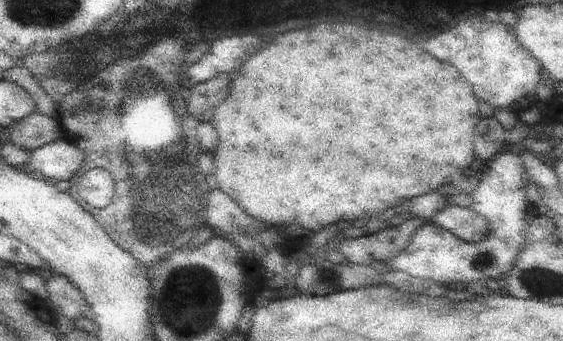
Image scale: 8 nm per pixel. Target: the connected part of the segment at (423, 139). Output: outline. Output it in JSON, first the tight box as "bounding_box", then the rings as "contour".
{"bounding_box":[212,23,483,233],"contour":[[[319,23],[307,29],[275,35],[261,51],[244,61],[232,77],[230,95],[215,108],[212,122],[221,135],[221,141],[217,151],[214,151],[213,173],[219,187],[230,195],[247,215],[258,219],[266,226],[297,223],[317,233],[327,225],[339,222],[363,224],[371,217],[382,217],[389,207],[406,205],[414,197],[430,194],[447,183],[456,182],[463,177],[463,173],[471,167],[474,160],[477,160],[474,133],[477,123],[483,117],[469,80],[459,73],[453,65],[435,59],[431,53],[427,53],[425,49],[401,35],[373,31],[349,23]]]}

